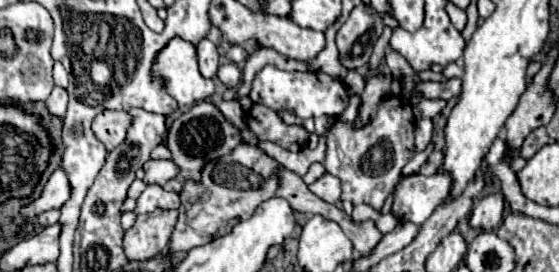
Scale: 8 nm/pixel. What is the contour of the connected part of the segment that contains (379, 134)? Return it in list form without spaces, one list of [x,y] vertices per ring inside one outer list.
[[[392,96],[386,98],[374,120],[366,124],[364,128],[352,128],[352,124],[346,122],[334,122],[334,126],[328,130],[328,152],[324,166],[330,174],[338,176],[342,182],[342,200],[350,200],[352,204],[370,204],[374,210],[380,210],[384,206],[386,196],[394,190],[394,186],[400,180],[400,170],[408,164],[408,160],[416,154],[414,148],[414,114],[408,100]]]

